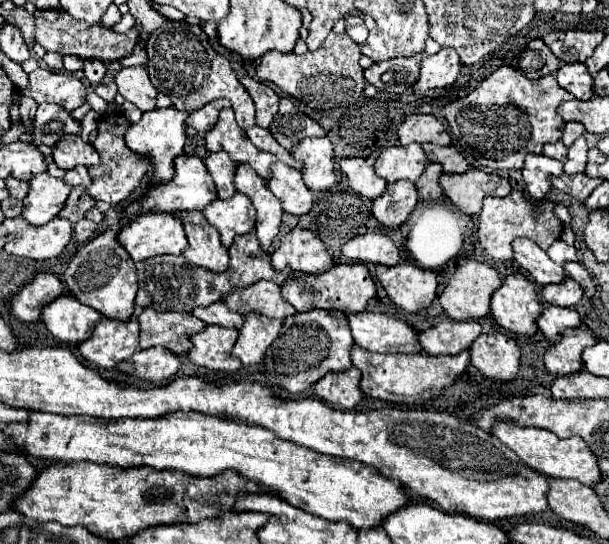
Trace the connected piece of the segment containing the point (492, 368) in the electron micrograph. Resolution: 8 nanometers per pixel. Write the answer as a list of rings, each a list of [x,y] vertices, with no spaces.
[[[501,328],[483,332],[469,348],[471,364],[487,378],[509,382],[517,376],[521,348]]]

